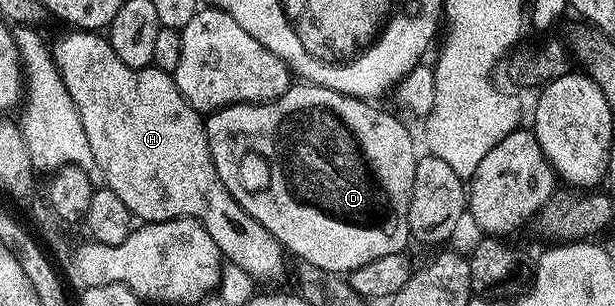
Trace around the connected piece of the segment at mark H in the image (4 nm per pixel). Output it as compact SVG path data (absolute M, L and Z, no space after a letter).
M70 31L67 37L53 42L52 52L54 62L62 72L64 87L68 87L68 95L72 95L72 103L78 108L80 123L84 123L84 135L88 135L96 167L104 171L106 188L128 207L131 218L153 223L190 217L199 221L208 235L216 239L216 247L220 247L223 258L240 267L255 282L278 281L285 275L286 250L263 225L248 215L248 211L244 211L244 207L240 207L240 203L236 203L236 199L232 199L228 187L224 187L216 163L212 163L203 114L187 103L171 74L153 67L133 69L120 63L109 40L98 31Z

